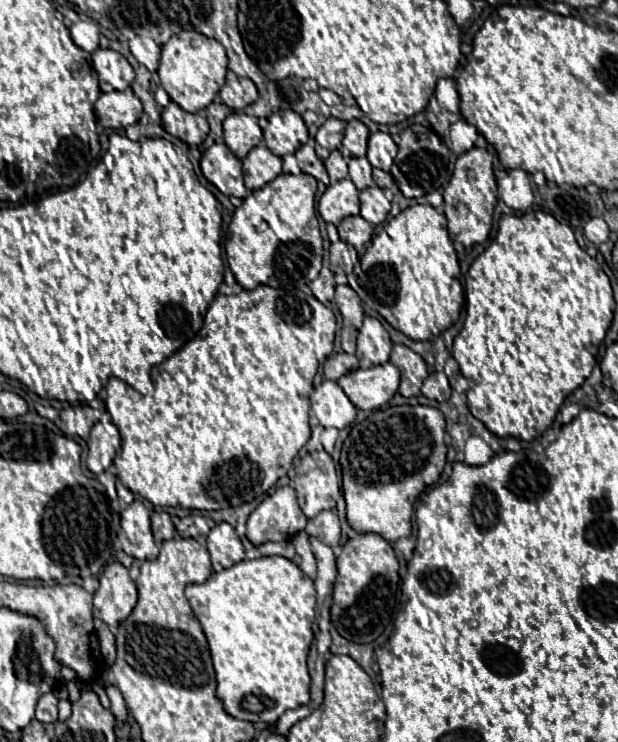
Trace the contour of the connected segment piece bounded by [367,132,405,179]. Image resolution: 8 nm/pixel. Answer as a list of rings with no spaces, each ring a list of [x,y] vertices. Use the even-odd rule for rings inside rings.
[[[375,132],[369,136],[369,146],[367,146],[367,158],[371,162],[373,168],[381,168],[381,170],[387,170],[393,176],[393,178],[405,178],[401,174],[398,166],[393,164],[393,158],[397,154],[397,144],[391,140],[391,136],[387,132]]]

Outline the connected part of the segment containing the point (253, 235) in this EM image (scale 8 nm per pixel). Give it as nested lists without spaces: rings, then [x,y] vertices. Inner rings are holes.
[[[279,174],[273,182],[253,190],[235,210],[224,252],[235,280],[253,290],[259,284],[293,290],[317,278],[323,260],[323,240],[315,216],[317,180],[309,174]]]

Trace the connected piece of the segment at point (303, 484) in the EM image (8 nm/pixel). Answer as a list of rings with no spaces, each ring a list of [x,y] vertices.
[[[319,450],[315,454],[309,454],[307,458],[301,458],[295,470],[299,480],[295,476],[293,484],[303,514],[311,518],[321,510],[333,510],[335,502],[341,498],[341,486],[331,456]]]

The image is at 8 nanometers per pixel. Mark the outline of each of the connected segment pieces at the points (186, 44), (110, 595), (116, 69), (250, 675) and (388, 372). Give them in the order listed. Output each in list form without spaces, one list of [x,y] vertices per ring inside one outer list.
[[[182,30],[161,46],[161,59],[157,68],[159,82],[169,98],[187,112],[199,112],[213,102],[219,88],[225,84],[225,72],[227,54],[221,42],[215,38],[207,38],[193,30]]]
[[[109,562],[99,576],[99,588],[93,594],[93,608],[101,612],[101,620],[107,626],[117,626],[131,614],[135,604],[137,588],[129,570],[121,562]]]
[[[97,48],[93,52],[93,68],[97,72],[100,89],[105,93],[127,90],[135,78],[135,70],[125,56],[109,48]]]
[[[261,556],[261,558],[255,558],[255,560],[241,560],[241,562],[233,564],[231,568],[227,568],[223,572],[211,574],[203,584],[189,584],[185,588],[185,596],[191,604],[197,620],[201,622],[205,636],[207,636],[211,658],[213,658],[213,668],[215,668],[215,678],[217,678],[215,696],[223,702],[225,712],[229,712],[233,718],[239,718],[239,720],[249,720],[249,722],[261,720],[267,726],[271,726],[279,720],[279,716],[283,712],[299,708],[299,706],[309,702],[311,678],[309,678],[309,672],[307,672],[307,654],[309,654],[309,646],[311,646],[311,640],[313,640],[311,622],[315,620],[315,586],[313,586],[313,580],[309,576],[305,576],[291,560],[287,560],[283,556]]]
[[[385,362],[367,370],[357,368],[353,372],[347,372],[337,382],[357,408],[377,410],[385,406],[397,392],[399,370],[391,362]]]

